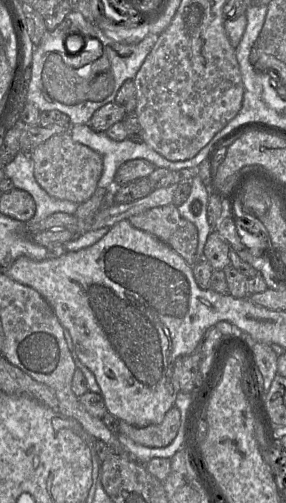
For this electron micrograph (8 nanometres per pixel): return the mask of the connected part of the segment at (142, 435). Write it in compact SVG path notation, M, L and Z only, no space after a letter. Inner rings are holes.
M173 406L158 425L136 427L119 420L119 433L128 436L134 442L147 447L168 446L176 437L180 426L180 411Z

